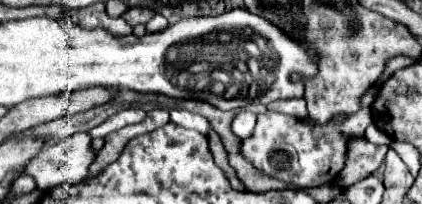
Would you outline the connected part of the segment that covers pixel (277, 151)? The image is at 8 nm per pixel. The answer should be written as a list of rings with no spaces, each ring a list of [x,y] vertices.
[[[360,109],[358,113],[346,115],[344,123],[330,121],[326,125],[312,125],[308,121],[284,113],[266,111],[264,115],[258,115],[254,135],[242,141],[242,151],[254,167],[262,169],[270,177],[276,177],[284,183],[292,183],[296,187],[318,187],[338,177],[344,167],[348,141],[364,137],[364,131],[370,123],[370,109]]]

